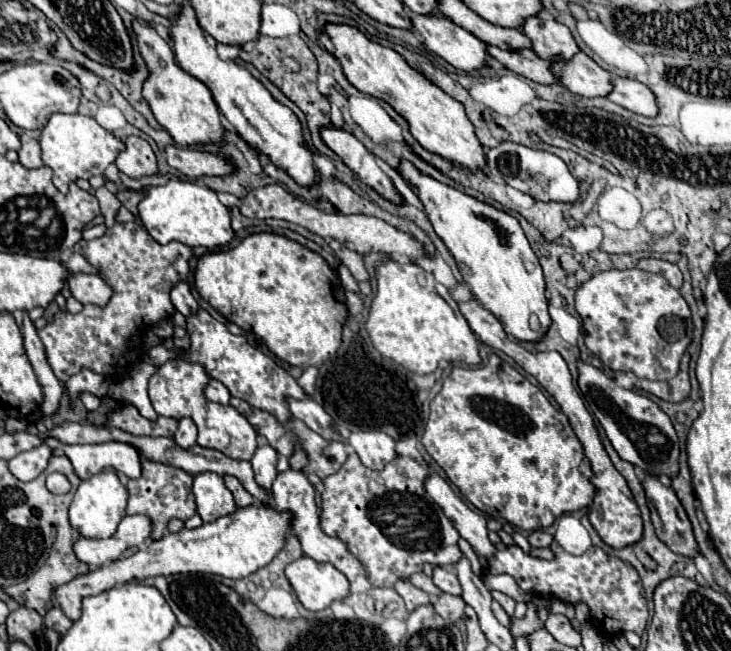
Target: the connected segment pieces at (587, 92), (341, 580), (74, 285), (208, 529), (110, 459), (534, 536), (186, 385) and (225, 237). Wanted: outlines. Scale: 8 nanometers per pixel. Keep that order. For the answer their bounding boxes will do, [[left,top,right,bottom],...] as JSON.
[[552,53,612,97],[286,555,350,611],[68,273,114,305],[54,505,290,619],[64,441,142,479],[528,531,554,547],[148,359,257,460],[138,179,234,249]]

